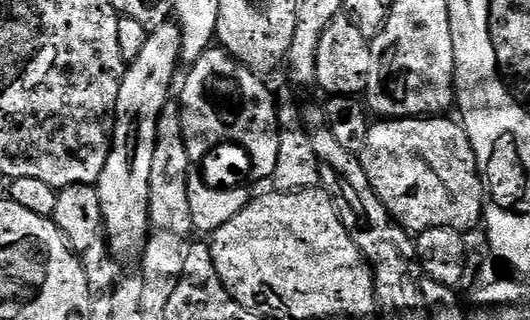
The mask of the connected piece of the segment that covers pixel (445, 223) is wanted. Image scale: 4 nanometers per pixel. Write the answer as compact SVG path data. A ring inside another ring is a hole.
M423 117L421 119L388 119L379 118L377 121L370 123L368 129L367 140L361 151L360 158L364 165L364 173L368 173L368 181L372 185L372 189L380 197L380 201L384 201L384 205L388 209L388 213L392 213L392 217L401 227L411 233L417 233L424 229L432 229L433 227L451 227L457 231L469 232L469 227L474 227L483 222L484 208L488 202L488 196L485 186L482 182L482 173L478 169L478 158L470 144L470 138L466 135L466 129L462 126L457 118L446 119L450 117Z

